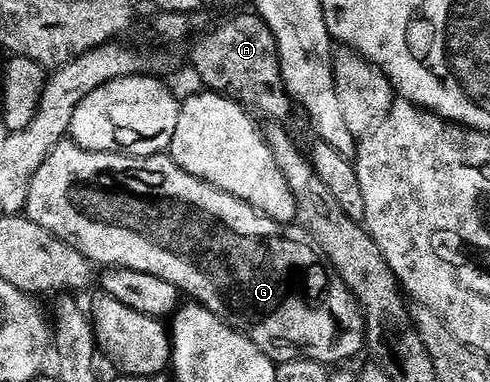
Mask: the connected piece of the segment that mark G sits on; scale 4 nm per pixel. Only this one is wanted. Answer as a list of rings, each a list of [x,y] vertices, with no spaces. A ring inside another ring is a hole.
[[[64,140],[44,160],[44,164],[40,164],[30,185],[24,214],[36,224],[40,224],[40,228],[54,234],[64,244],[83,254],[92,264],[98,265],[99,262],[99,267],[102,268],[123,266],[136,272],[148,272],[148,276],[160,276],[160,280],[168,280],[168,284],[175,286],[185,297],[186,294],[190,297],[187,299],[212,312],[212,316],[228,324],[231,330],[240,332],[245,338],[252,340],[252,344],[256,344],[256,348],[260,348],[260,352],[264,352],[264,356],[268,356],[275,364],[291,362],[297,358],[331,364],[330,362],[346,362],[358,353],[363,353],[366,345],[366,319],[362,317],[362,307],[358,305],[354,293],[346,287],[344,280],[340,280],[334,267],[326,261],[321,250],[305,236],[293,238],[283,223],[264,216],[256,208],[244,204],[244,200],[184,172],[165,153],[153,154],[147,158],[133,158],[131,154],[105,154],[95,150],[83,150],[73,140]]]

